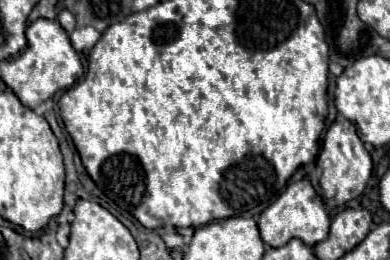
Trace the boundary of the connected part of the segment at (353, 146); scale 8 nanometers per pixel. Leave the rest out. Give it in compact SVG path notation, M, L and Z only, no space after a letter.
M346 118L336 120L328 128L328 132L324 136L324 142L322 142L322 150L318 154L318 164L322 166L322 170L315 170L310 176L310 181L313 186L319 186L320 184L322 198L328 206L344 206L346 202L358 198L364 192L364 188L366 188L366 184L372 176L372 170L374 170L372 158L366 152L364 142L356 134L356 126Z

